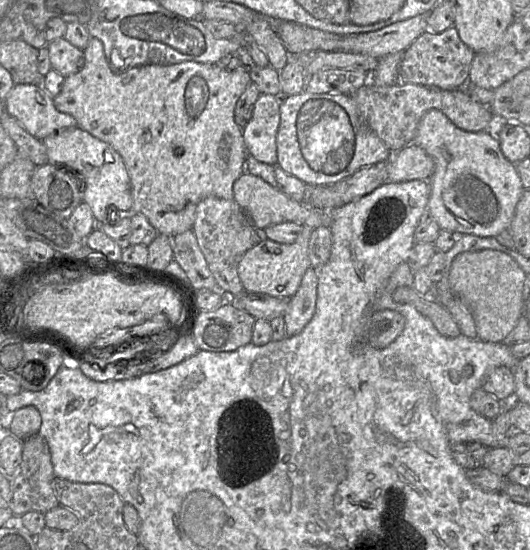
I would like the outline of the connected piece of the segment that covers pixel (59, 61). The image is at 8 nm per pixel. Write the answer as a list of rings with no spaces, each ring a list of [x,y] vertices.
[[[64,38],[54,40],[46,45],[49,52],[51,68],[68,77],[83,68],[83,51]]]

